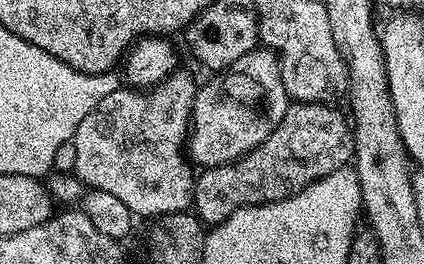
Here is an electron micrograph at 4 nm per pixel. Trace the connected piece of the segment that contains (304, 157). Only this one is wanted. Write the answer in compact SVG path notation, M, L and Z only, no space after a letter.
M294 102L284 118L251 152L238 160L197 173L194 181L193 211L203 225L222 224L236 210L274 200L307 188L313 180L347 167L354 154L351 125L326 102Z

